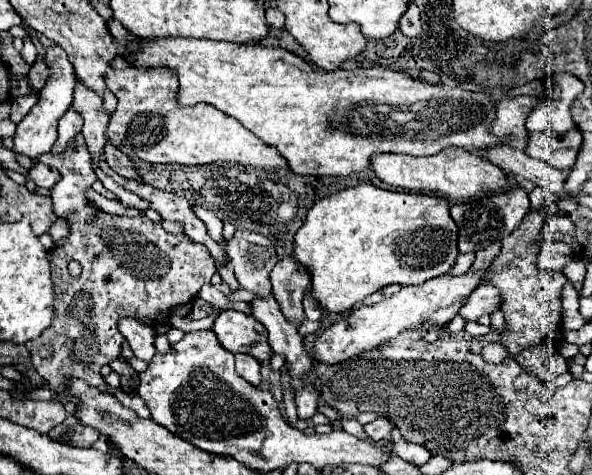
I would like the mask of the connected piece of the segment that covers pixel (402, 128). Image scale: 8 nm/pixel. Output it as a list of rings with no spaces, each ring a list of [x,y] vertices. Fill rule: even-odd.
[[[196,38],[146,40],[142,42],[140,52],[124,52],[124,56],[128,56],[140,68],[174,68],[180,80],[178,102],[182,106],[206,102],[236,118],[264,144],[276,146],[278,152],[288,160],[294,174],[348,176],[368,168],[372,156],[382,152],[430,156],[442,152],[442,148],[448,146],[460,146],[468,152],[480,152],[506,144],[506,138],[498,138],[492,134],[496,108],[490,94],[450,88],[446,84],[432,84],[420,78],[410,78],[402,72],[386,70],[382,66],[326,72],[320,66],[310,64],[282,48]]]

